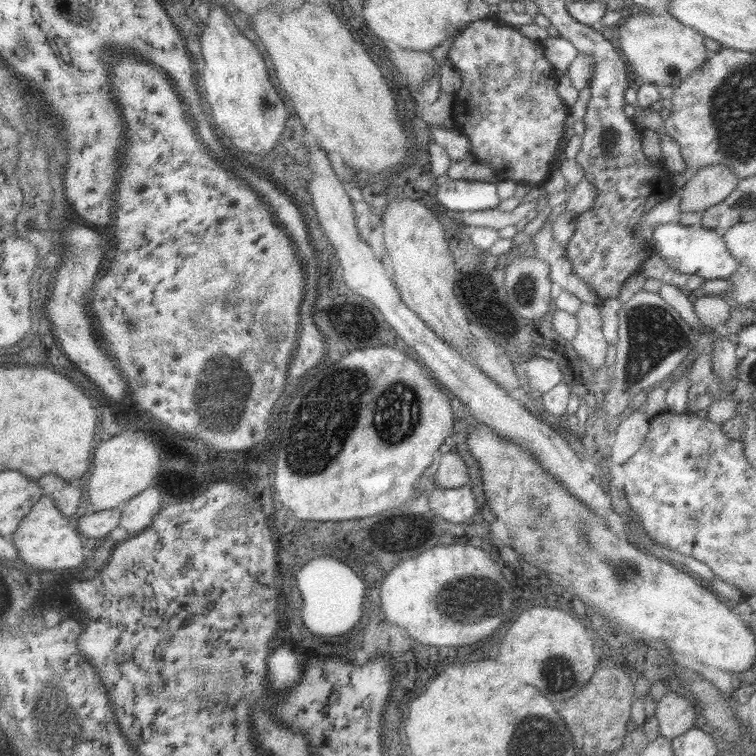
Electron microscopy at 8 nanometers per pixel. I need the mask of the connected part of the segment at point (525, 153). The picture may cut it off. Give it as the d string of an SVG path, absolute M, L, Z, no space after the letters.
M474 21L454 36L447 59L458 69L462 78L462 87L453 94L454 127L470 140L472 155L494 169L494 172L508 172L508 178L518 184L526 182L536 185L548 178L556 148L560 147L565 132L564 121L570 112L557 95L560 73L546 60L541 43L506 24Z

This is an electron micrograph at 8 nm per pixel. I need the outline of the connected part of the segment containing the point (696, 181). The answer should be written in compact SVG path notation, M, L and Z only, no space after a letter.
M712 164L702 167L680 190L682 214L703 213L708 208L725 200L736 188L739 177L724 164Z

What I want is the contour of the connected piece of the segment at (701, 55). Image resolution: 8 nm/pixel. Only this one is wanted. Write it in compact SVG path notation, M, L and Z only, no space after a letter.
M630 9L616 26L615 34L620 41L620 52L624 60L632 66L636 76L642 78L644 84L677 87L682 79L709 59L704 46L705 35L696 32L694 28L684 26L669 13L653 14Z

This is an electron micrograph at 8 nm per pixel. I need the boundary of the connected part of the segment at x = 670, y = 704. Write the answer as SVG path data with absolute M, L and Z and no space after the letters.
M669 691L657 702L655 710L660 736L672 740L685 734L694 727L697 714L692 699Z

